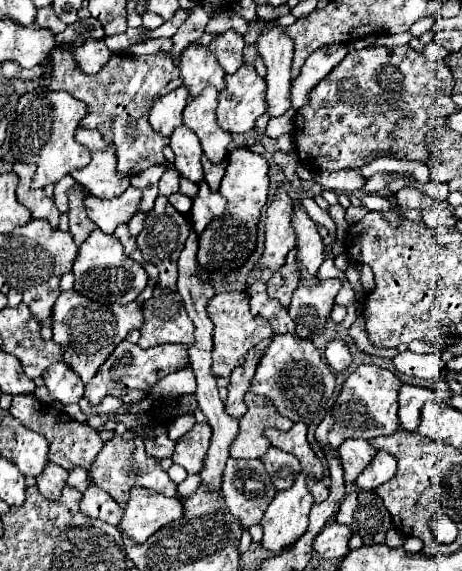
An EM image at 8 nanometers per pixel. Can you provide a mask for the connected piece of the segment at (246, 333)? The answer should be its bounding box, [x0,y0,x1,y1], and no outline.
[207,291,273,377]

